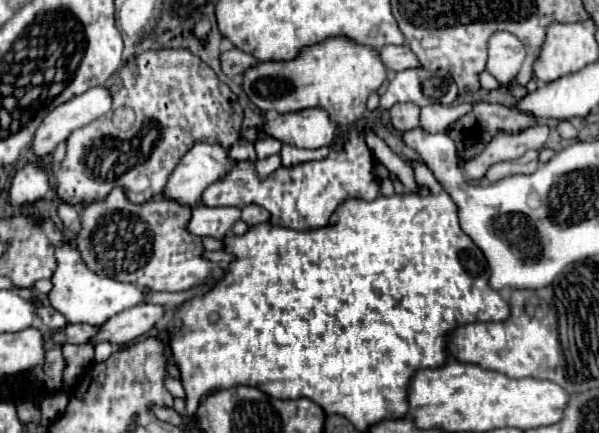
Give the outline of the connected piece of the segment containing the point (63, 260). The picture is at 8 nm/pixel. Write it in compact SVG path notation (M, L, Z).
M70 245L60 249L56 253L56 259L58 259L58 269L54 271L54 277L52 277L54 289L48 295L48 299L50 299L52 307L68 319L68 323L88 323L88 325L100 327L116 313L144 301L144 295L146 295L144 289L130 285L130 283L120 283L116 279L100 277L100 275L88 271L88 267L84 267L80 255L76 255L76 249Z

